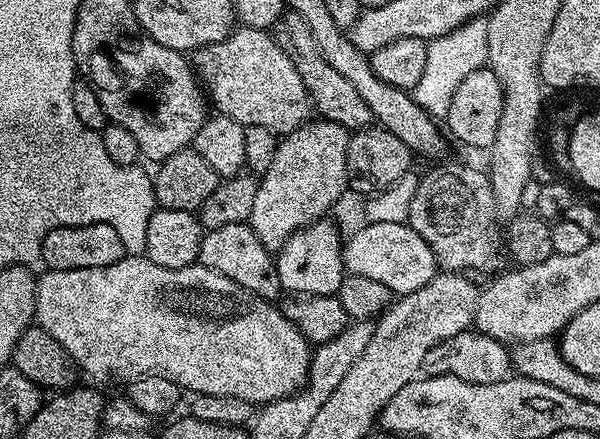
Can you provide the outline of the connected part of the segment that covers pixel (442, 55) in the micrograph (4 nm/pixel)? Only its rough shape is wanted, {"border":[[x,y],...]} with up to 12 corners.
{"border":[[487,19],[428,41],[414,95],[447,117],[466,74],[485,67]]}

